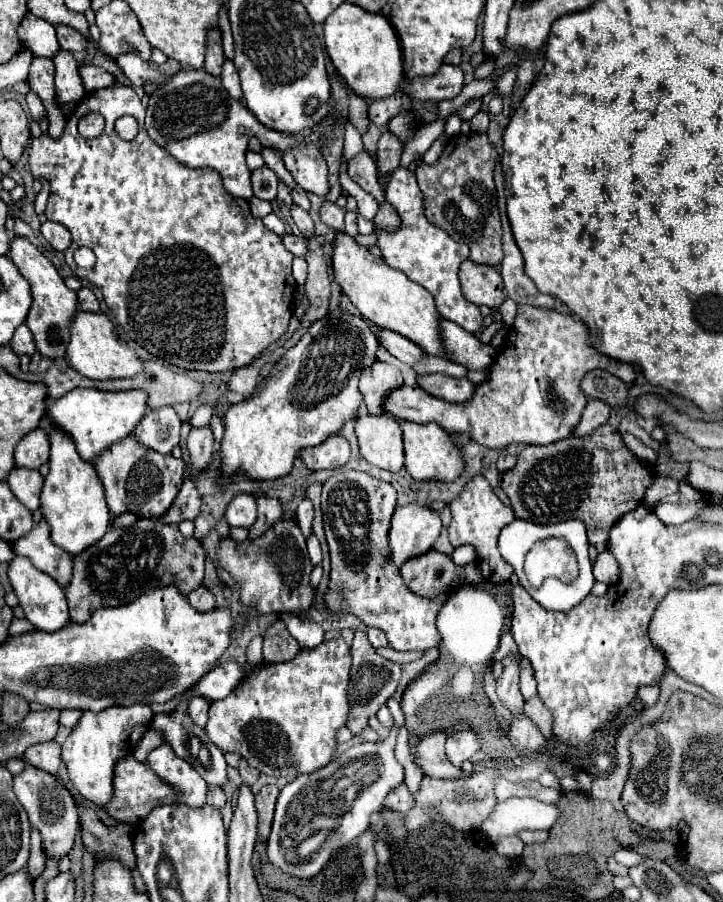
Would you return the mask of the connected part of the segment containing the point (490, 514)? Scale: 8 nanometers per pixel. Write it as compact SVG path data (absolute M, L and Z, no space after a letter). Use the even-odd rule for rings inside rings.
M476 476L472 482L466 484L464 492L450 502L452 508L452 524L450 524L450 542L454 548L458 546L474 546L476 548L476 566L482 572L482 578L486 582L494 582L494 584L502 584L508 582L510 576L514 574L512 566L508 562L504 562L504 558L500 556L498 550L498 534L504 526L508 526L514 520L514 512L512 508L504 506L498 496L492 492L490 484L486 482L486 478Z

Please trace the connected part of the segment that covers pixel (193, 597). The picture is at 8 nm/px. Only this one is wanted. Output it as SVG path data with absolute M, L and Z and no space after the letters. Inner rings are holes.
M200 584L196 590L192 590L188 594L188 600L192 602L192 606L196 610L212 610L216 606L214 594L212 594L212 590L206 584Z

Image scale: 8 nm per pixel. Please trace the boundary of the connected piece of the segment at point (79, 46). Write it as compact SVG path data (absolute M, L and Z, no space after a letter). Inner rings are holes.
M56 26L56 34L58 34L58 42L64 50L68 52L76 52L76 50L86 50L88 48L88 38L84 38L78 30L70 28L70 26Z

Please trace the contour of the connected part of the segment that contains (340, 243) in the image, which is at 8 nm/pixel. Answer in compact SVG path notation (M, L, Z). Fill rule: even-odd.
M346 232L336 234L332 262L334 262L336 282L342 286L344 294L352 300L352 304L360 310L360 314L370 322L374 322L376 326L402 334L404 338L416 342L430 356L440 356L450 360L442 344L442 330L440 330L442 316L436 310L434 298L428 294L428 290L408 280L404 272L392 270L382 258L374 256L374 260L368 260L368 256L370 252L364 246L356 244L352 236L348 236Z

